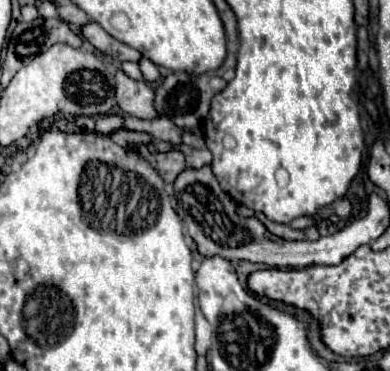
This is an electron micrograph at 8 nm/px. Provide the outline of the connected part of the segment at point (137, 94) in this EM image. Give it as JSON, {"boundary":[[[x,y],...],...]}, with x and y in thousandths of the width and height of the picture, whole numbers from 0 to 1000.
{"boundary":[[[310,186],[295,197],[295,272],[315,305],[356,321],[397,321],[392,299],[392,235],[372,218],[331,213]]]}

